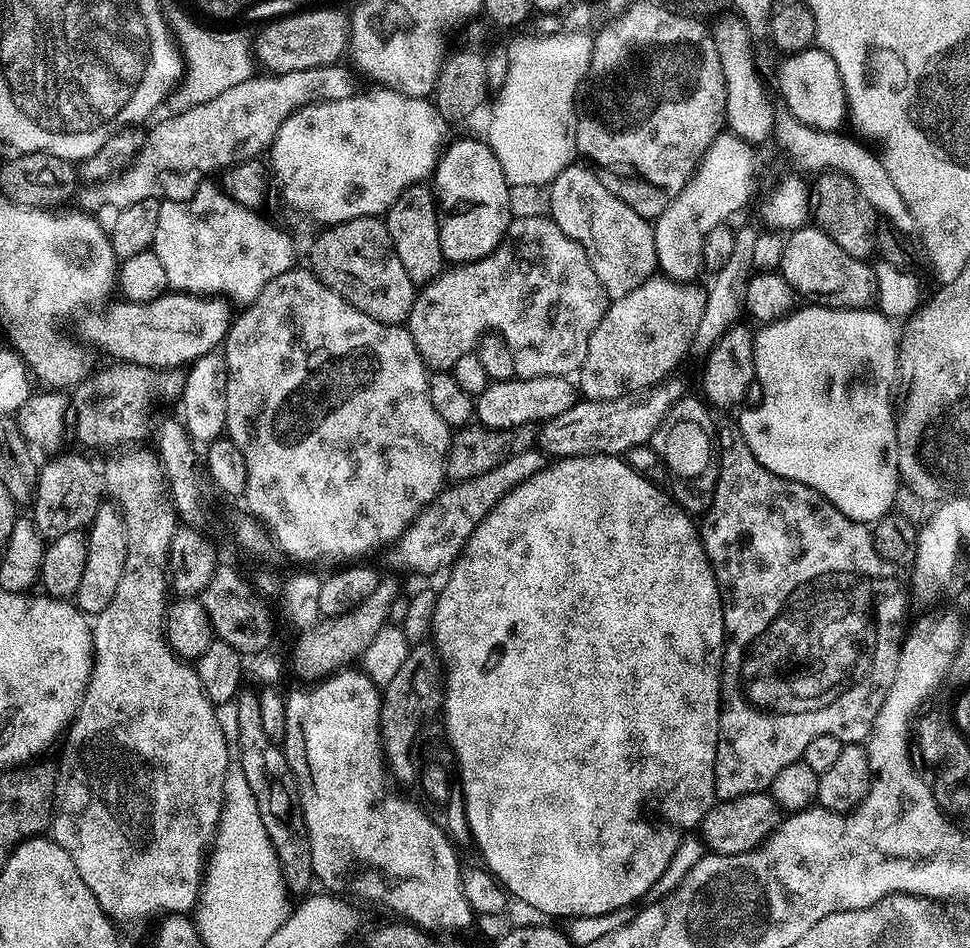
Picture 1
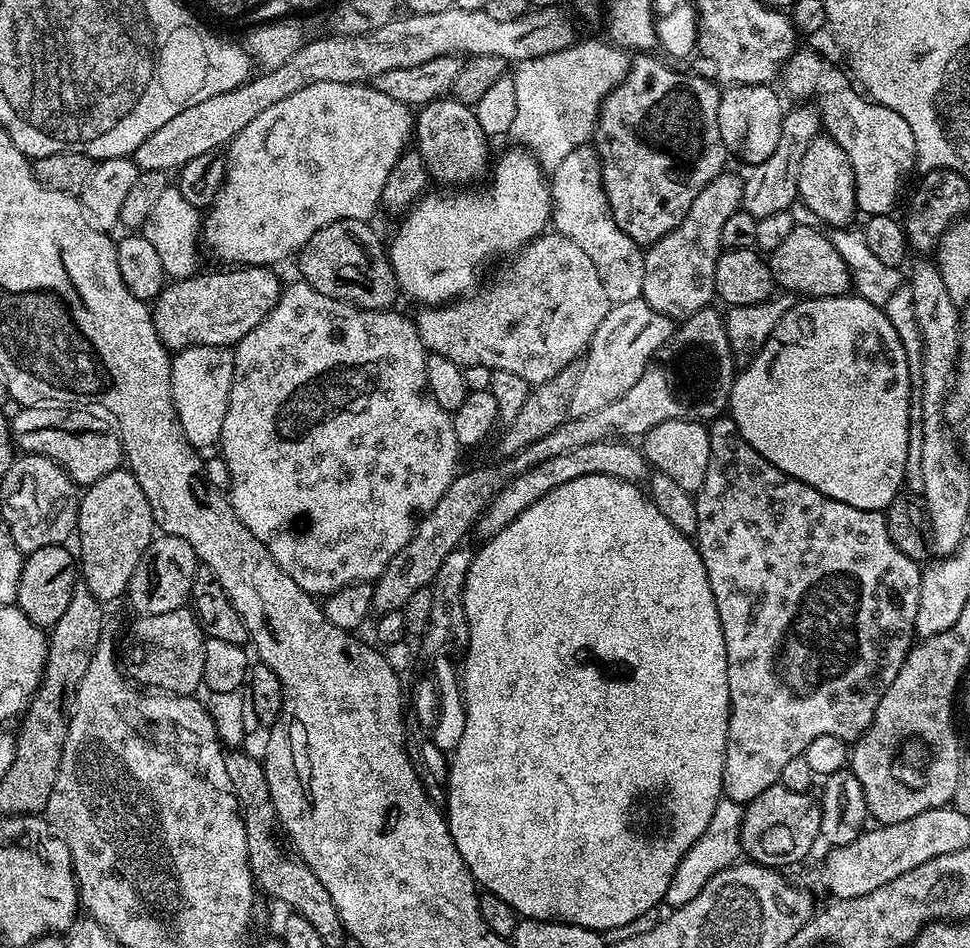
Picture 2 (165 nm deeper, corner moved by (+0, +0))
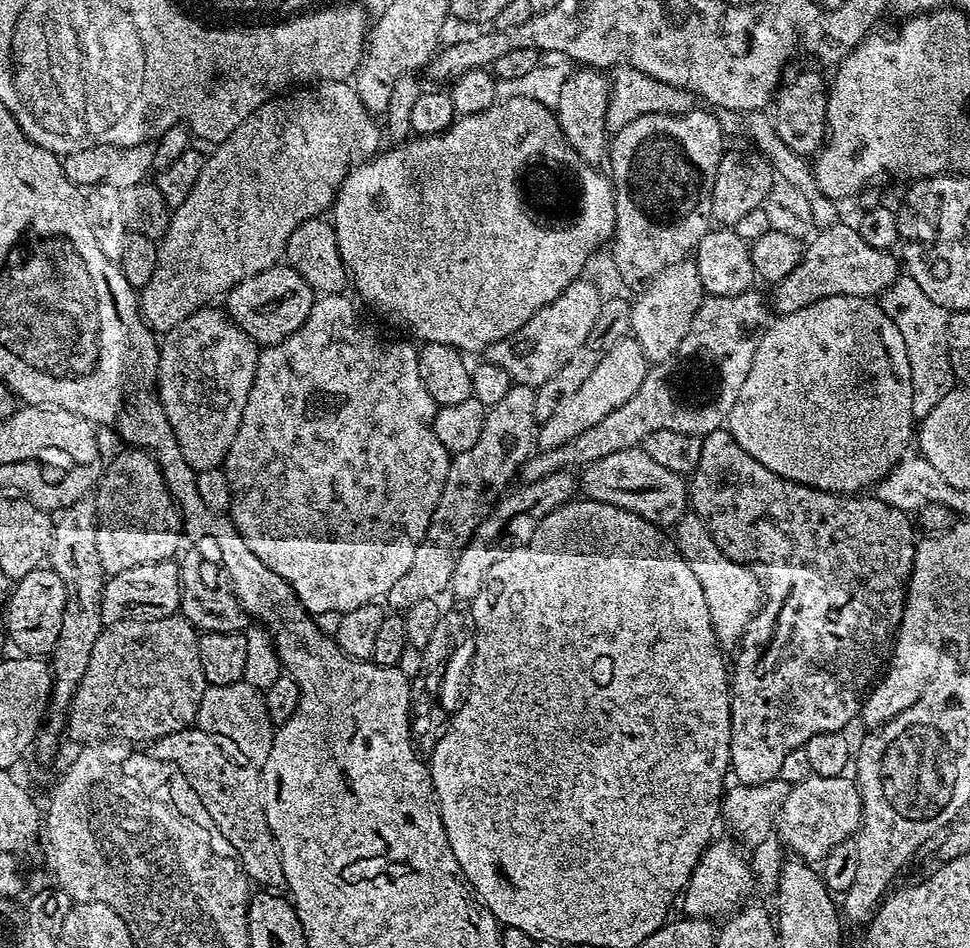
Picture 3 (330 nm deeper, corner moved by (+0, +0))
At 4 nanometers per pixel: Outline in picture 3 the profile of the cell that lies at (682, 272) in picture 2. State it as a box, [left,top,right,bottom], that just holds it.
[631,259,706,365]

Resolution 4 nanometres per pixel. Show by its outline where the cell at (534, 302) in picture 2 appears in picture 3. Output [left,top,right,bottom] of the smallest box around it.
[486,278,602,388]

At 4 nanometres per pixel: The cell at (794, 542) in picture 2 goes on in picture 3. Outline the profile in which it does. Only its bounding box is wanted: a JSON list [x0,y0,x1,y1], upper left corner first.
[690,427,918,786]

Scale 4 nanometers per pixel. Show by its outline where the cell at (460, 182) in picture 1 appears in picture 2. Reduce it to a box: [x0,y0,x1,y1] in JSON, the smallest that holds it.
[414,98,490,186]

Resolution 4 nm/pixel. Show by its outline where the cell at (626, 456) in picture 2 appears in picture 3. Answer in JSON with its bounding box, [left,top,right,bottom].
[578,447,690,530]

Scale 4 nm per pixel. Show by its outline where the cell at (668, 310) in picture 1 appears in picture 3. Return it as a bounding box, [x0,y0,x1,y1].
[536,338,649,449]

